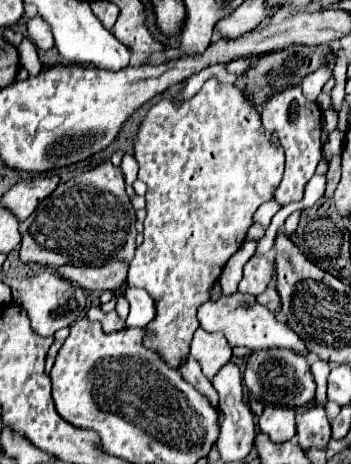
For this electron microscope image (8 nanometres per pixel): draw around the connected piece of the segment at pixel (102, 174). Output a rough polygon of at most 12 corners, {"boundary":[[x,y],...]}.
{"boundary":[[105,161],[19,225],[23,263],[129,263],[135,209]]}

